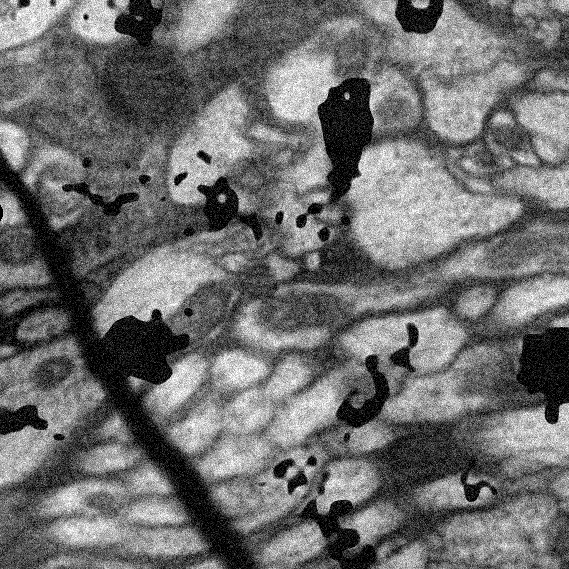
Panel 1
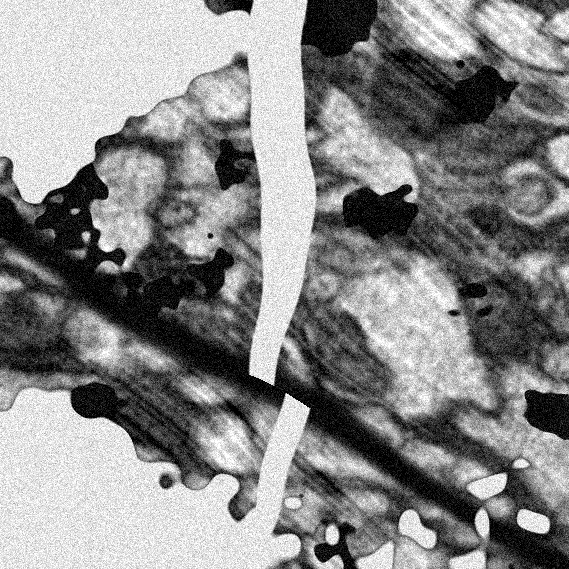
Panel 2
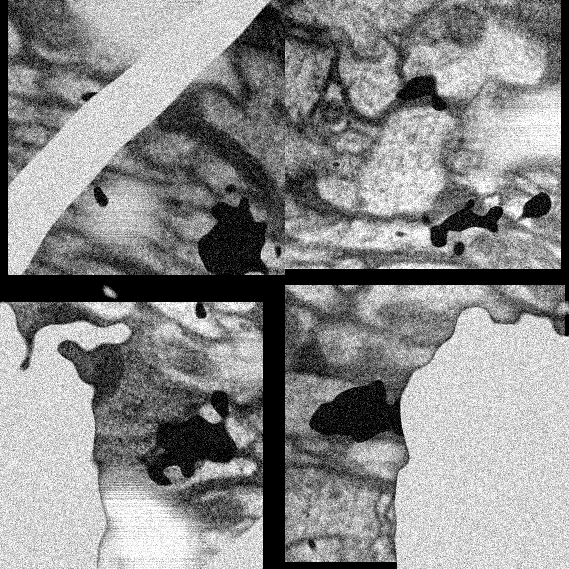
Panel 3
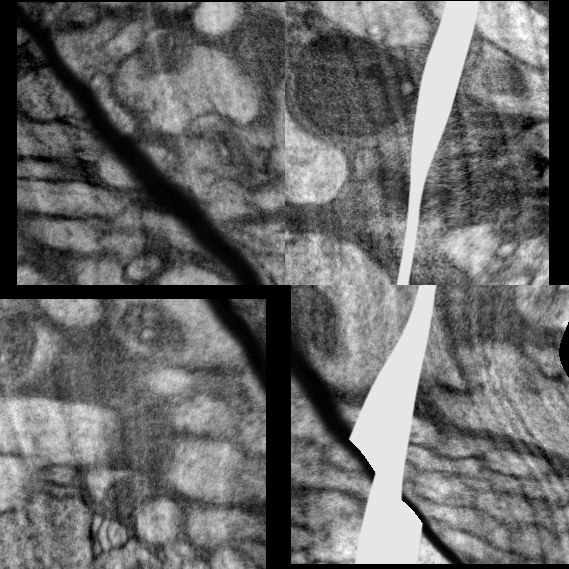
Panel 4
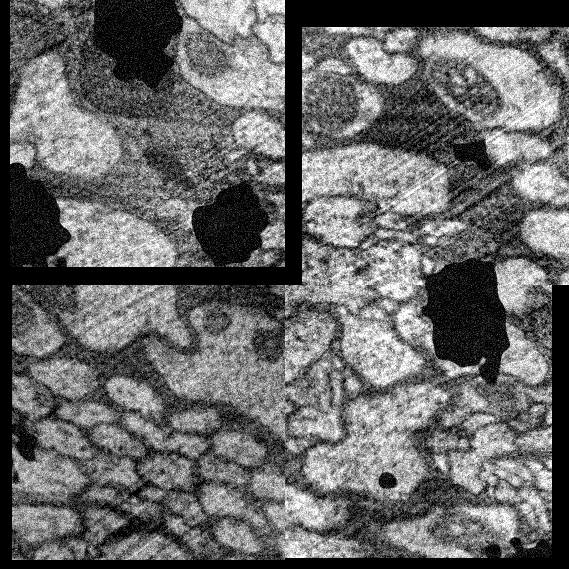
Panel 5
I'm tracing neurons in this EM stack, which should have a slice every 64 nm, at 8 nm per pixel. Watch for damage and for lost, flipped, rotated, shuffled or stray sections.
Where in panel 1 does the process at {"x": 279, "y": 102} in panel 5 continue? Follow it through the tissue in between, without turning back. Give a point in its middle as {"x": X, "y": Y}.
{"x": 1, "y": 83}

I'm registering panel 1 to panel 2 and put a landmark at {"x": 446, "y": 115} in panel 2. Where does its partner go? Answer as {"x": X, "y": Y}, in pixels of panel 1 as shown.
{"x": 119, "y": 104}

